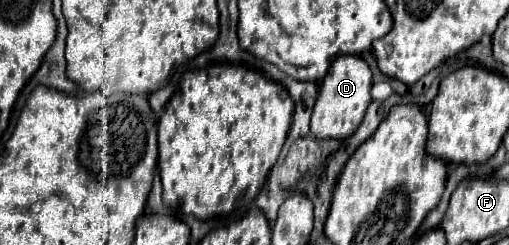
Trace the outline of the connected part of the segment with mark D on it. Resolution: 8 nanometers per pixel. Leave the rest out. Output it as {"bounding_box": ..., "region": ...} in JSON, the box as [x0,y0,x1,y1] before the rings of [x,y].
{"bounding_box":[310,55,372,139],"region":[[[340,55],[336,63],[328,69],[320,85],[320,93],[314,105],[310,133],[318,139],[346,139],[352,135],[364,119],[366,107],[370,105],[370,87],[372,87],[372,73],[368,63],[358,55]]]}

